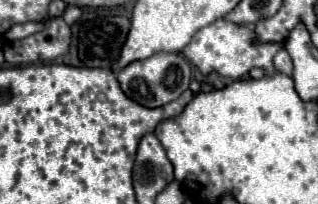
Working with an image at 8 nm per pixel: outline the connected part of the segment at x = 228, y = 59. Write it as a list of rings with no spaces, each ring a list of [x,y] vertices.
[[[223,18],[215,20],[213,24],[201,28],[193,38],[191,42],[185,46],[183,54],[185,58],[189,58],[203,74],[207,74],[209,70],[215,70],[219,72],[221,76],[225,78],[245,78],[249,74],[249,70],[253,66],[259,66],[263,68],[263,72],[267,76],[275,74],[275,68],[273,68],[273,56],[277,50],[283,48],[283,44],[273,44],[273,42],[263,42],[263,44],[253,44],[253,38],[255,38],[255,32],[249,30],[249,28],[243,28],[243,26],[237,26],[233,22],[227,22]]]

